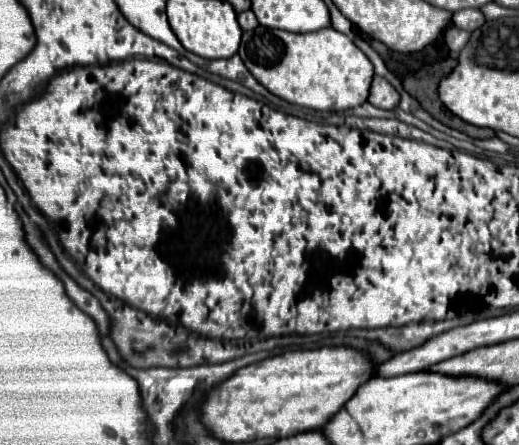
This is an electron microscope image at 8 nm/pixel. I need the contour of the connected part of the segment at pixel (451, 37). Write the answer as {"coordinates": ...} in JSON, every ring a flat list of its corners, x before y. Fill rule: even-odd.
{"coordinates":[[449,26,449,28,443,32,443,40,445,40,447,48,453,50,453,52,459,52,461,46,463,46,463,42,465,42,467,38,469,38,469,32,465,32,465,30,461,30,461,28,455,28,455,26]]}

